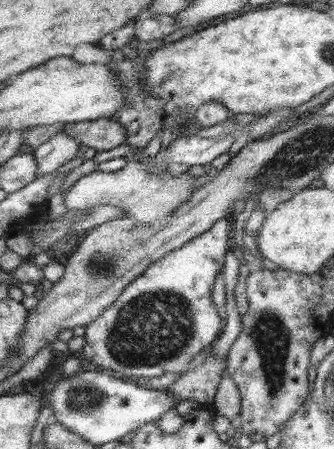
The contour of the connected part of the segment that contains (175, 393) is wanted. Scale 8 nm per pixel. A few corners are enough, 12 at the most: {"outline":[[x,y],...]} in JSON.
{"outline":[[208,357],[165,392],[176,402],[213,407],[226,360]]}

